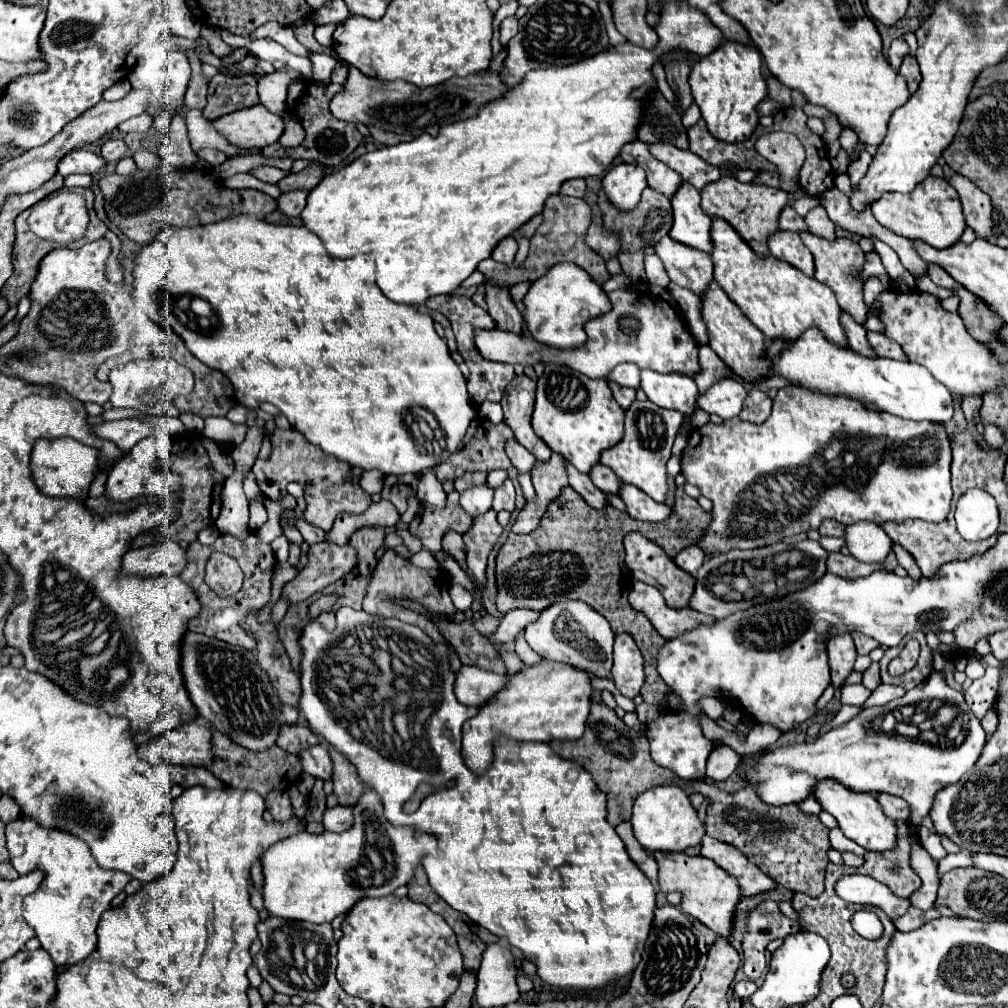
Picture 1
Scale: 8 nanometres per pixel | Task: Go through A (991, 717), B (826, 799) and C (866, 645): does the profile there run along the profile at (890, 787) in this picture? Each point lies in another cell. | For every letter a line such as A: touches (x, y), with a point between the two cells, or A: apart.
A: touches (983, 728)
B: touches (843, 785)
C: apart

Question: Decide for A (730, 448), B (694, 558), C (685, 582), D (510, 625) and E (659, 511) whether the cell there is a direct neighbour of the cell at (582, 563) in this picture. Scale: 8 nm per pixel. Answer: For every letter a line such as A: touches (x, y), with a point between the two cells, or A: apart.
A: touches (707, 528)
B: touches (685, 547)
C: touches (647, 539)
D: touches (523, 607)
E: touches (648, 521)

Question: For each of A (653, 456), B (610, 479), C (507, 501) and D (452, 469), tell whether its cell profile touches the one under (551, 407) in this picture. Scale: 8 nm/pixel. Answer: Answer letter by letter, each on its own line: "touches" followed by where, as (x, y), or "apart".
A: touches (618, 441)
B: touches (593, 466)
C: apart
D: apart

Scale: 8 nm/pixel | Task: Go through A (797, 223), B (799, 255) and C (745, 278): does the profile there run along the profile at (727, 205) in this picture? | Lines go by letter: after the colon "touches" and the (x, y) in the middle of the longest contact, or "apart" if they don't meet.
A: touches (779, 217)
B: touches (768, 239)
C: touches (740, 236)

